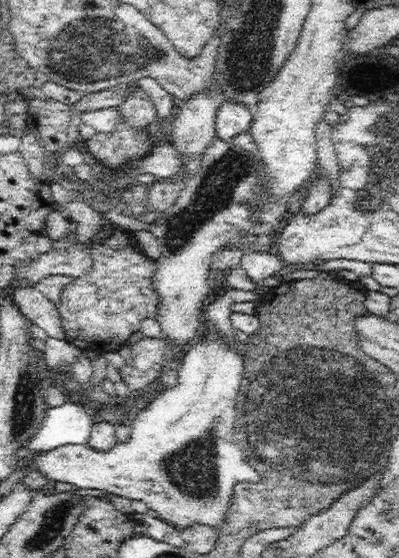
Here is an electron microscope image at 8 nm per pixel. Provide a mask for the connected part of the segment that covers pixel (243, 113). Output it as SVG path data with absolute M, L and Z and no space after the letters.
M224 100L216 112L216 136L226 142L232 142L233 138L249 130L253 110L238 101Z

